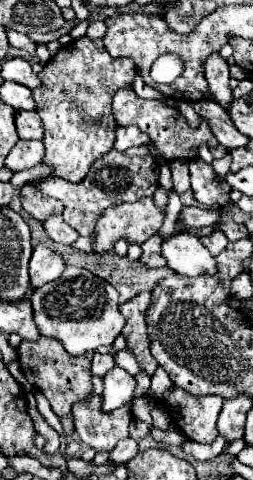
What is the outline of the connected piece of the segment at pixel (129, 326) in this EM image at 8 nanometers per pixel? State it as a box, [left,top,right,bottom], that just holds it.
[120,292,158,374]

